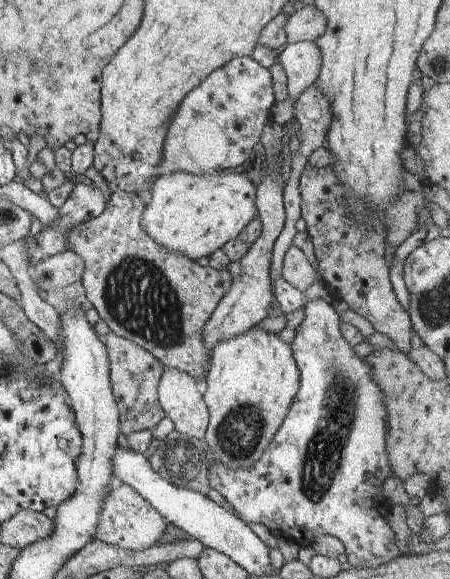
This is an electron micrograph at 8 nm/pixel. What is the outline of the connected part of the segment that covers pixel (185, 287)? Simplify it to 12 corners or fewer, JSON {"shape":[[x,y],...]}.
{"shape":[[116,190],[76,225],[88,300],[112,332],[202,386],[202,329],[232,286],[142,230]]}

